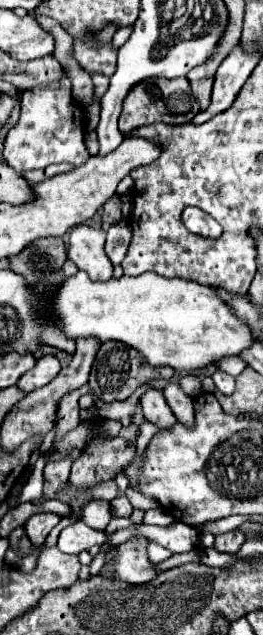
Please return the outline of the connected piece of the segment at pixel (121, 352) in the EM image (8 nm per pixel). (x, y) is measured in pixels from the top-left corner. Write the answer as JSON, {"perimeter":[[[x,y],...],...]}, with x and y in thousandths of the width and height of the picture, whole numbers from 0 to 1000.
{"perimeter":[[[403,537],[365,559],[335,606],[350,609],[357,625],[388,628],[395,635],[426,635],[426,631],[479,631],[548,603],[570,603],[586,597],[646,597],[654,591],[662,584],[646,578],[578,581],[578,575],[563,575],[563,569],[548,569],[548,562],[517,556],[517,550],[487,543],[456,543],[456,540],[426,543],[426,537]]]}

